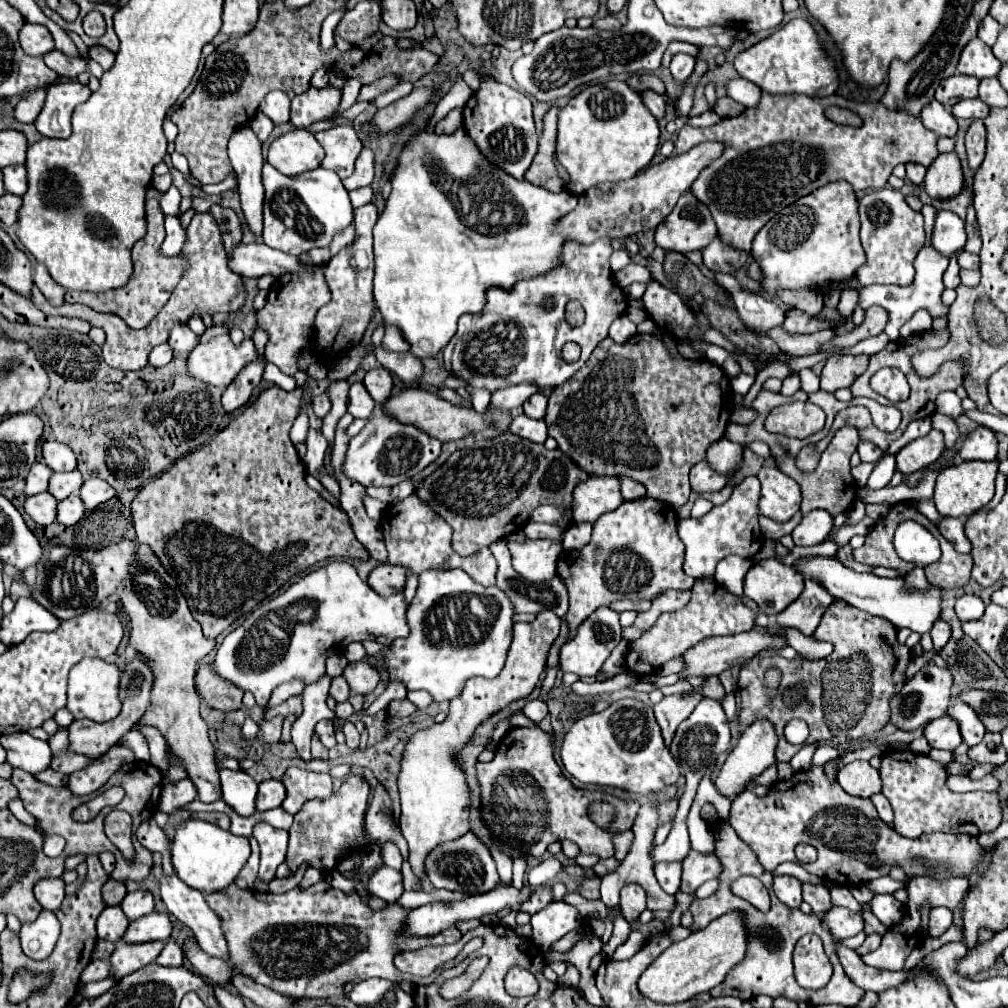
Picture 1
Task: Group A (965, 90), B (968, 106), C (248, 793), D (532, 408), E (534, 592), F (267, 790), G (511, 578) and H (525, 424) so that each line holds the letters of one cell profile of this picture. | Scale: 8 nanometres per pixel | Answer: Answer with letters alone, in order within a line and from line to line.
A
B
C
D
E G
F
H

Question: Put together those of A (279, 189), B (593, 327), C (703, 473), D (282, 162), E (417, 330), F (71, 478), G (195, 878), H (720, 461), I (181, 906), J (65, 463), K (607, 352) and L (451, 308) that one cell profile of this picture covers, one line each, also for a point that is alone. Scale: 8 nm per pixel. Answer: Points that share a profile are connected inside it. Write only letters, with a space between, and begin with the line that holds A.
A
B
C
D
E L
F
G
H
I
J
K

